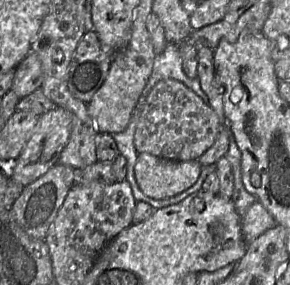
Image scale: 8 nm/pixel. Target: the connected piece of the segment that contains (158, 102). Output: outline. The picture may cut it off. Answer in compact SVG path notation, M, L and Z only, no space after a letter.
M175 79L159 81L150 91L136 126L134 145L138 153L149 153L159 158L190 161L198 160L215 142L220 130L216 112L197 94Z

